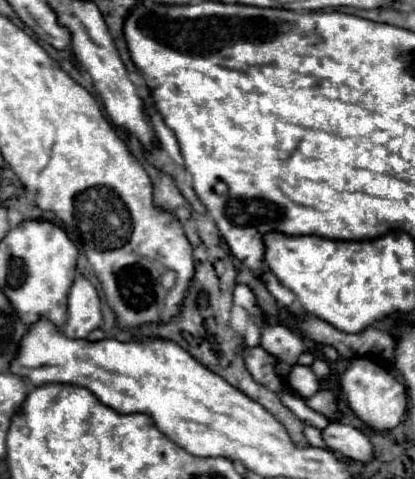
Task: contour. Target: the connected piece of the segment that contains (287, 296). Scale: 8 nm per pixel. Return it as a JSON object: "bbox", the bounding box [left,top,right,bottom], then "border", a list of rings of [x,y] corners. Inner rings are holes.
{"bbox":[262,271,296,307],"border":[[[270,271],[264,273],[262,281],[264,281],[266,289],[274,295],[274,299],[280,303],[280,307],[292,307],[292,305],[294,305],[296,295],[294,295],[290,289],[286,289],[286,287],[284,287],[284,285],[282,285]]]}

